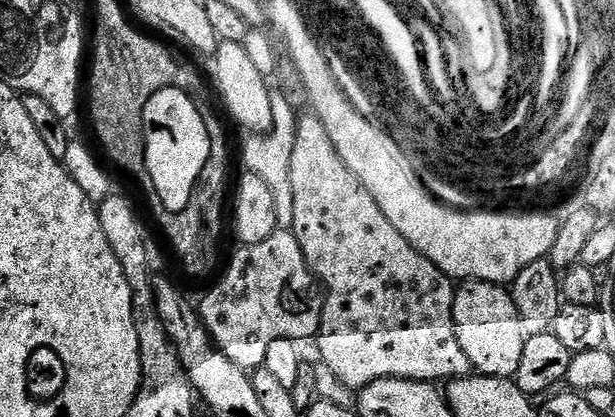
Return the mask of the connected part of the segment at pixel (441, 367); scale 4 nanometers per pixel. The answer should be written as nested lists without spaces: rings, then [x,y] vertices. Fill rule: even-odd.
[[[314,115],[300,116],[295,126],[295,142],[293,143],[293,163],[289,167],[289,179],[293,183],[293,227],[290,232],[294,233],[297,243],[301,243],[301,251],[309,263],[312,273],[319,279],[320,286],[325,290],[325,304],[323,306],[323,318],[321,327],[317,334],[319,341],[318,360],[328,366],[333,371],[336,378],[348,388],[358,391],[363,389],[369,383],[377,379],[405,379],[406,381],[426,381],[428,383],[446,383],[454,381],[457,377],[470,377],[473,370],[469,363],[469,355],[461,351],[461,343],[457,343],[457,331],[453,323],[453,303],[455,302],[456,286],[452,278],[443,273],[425,255],[421,255],[406,239],[381,215],[381,207],[373,203],[373,195],[365,191],[361,183],[341,163],[333,143],[329,143],[329,135],[325,135],[325,127],[321,119]]]

